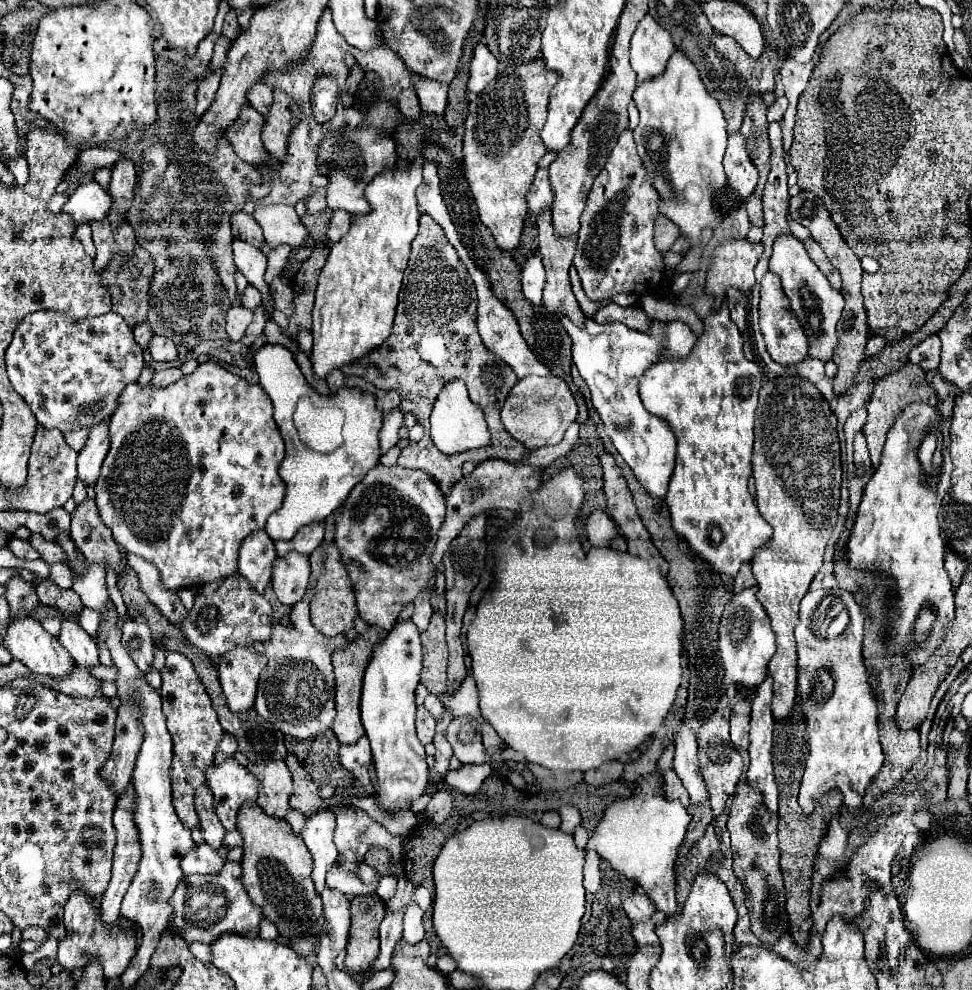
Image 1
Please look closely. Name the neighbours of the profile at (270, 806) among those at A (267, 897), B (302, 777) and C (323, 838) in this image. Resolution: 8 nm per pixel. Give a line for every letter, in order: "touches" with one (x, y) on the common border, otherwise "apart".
A: touches (267, 813)
B: touches (291, 781)
C: apart

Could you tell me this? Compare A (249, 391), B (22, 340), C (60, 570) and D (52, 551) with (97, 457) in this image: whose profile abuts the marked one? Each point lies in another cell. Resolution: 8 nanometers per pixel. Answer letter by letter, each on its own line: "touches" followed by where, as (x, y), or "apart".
A: touches (107, 449)
B: touches (99, 421)
C: apart
D: apart

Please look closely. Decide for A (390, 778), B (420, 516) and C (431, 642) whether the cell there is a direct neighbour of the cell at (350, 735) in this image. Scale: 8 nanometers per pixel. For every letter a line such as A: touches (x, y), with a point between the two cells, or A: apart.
A: touches (362, 683)
B: touches (379, 626)
C: apart

